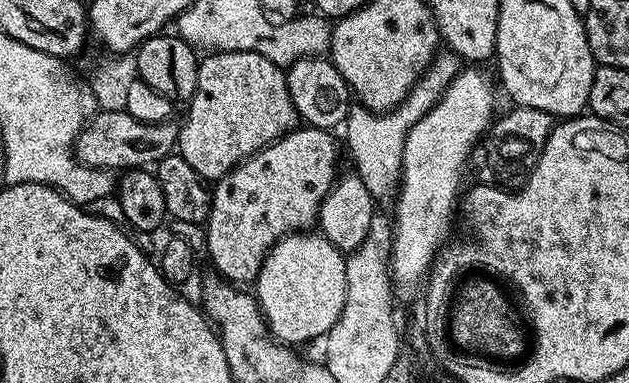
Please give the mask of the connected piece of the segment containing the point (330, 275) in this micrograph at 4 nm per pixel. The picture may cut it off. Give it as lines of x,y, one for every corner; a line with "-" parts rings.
298,232
296,234
288,234
285,238
273,245
269,250
269,255
265,257
261,265
261,271
255,283
255,297
257,303
261,305
261,312
265,316
265,323
269,326
269,333
277,339
278,342
284,342
290,347
300,347
300,342
309,342
312,338
324,339
329,330
340,319
340,314
344,310
345,297
347,296
347,272
345,271
346,255
327,241
320,233
317,232

